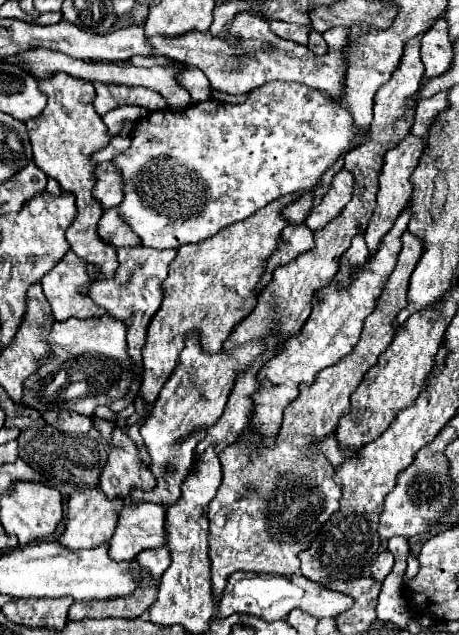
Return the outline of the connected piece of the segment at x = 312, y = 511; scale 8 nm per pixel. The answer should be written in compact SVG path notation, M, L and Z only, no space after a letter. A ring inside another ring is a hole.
M409 231L403 233L401 241L403 241L403 247L401 247L395 271L385 281L381 297L377 299L377 307L365 319L365 325L363 325L363 331L361 331L357 345L353 347L353 351L349 355L345 355L345 359L341 359L341 363L335 363L333 367L325 367L317 375L313 385L301 389L299 397L285 409L283 423L279 427L279 433L275 437L273 447L261 443L261 435L257 431L249 431L219 455L219 461L223 467L223 483L221 483L215 499L211 501L209 515L207 515L209 517L209 529L211 529L209 557L213 561L213 599L215 599L215 603L219 603L223 589L225 589L225 583L227 583L229 575L235 571L253 571L253 573L295 571L297 573L299 571L299 557L297 555L309 547L309 543L315 539L319 527L335 511L339 511L341 489L333 481L335 469L325 459L325 455L321 455L319 451L313 451L311 447L321 443L321 439L333 435L337 431L341 415L349 413L351 393L357 389L363 375L377 363L377 357L393 341L393 335L395 335L393 319L407 305L405 297L407 297L409 277L411 277L411 273L417 265L417 259L421 257L421 251L423 251L421 241L415 235L411 235Z

